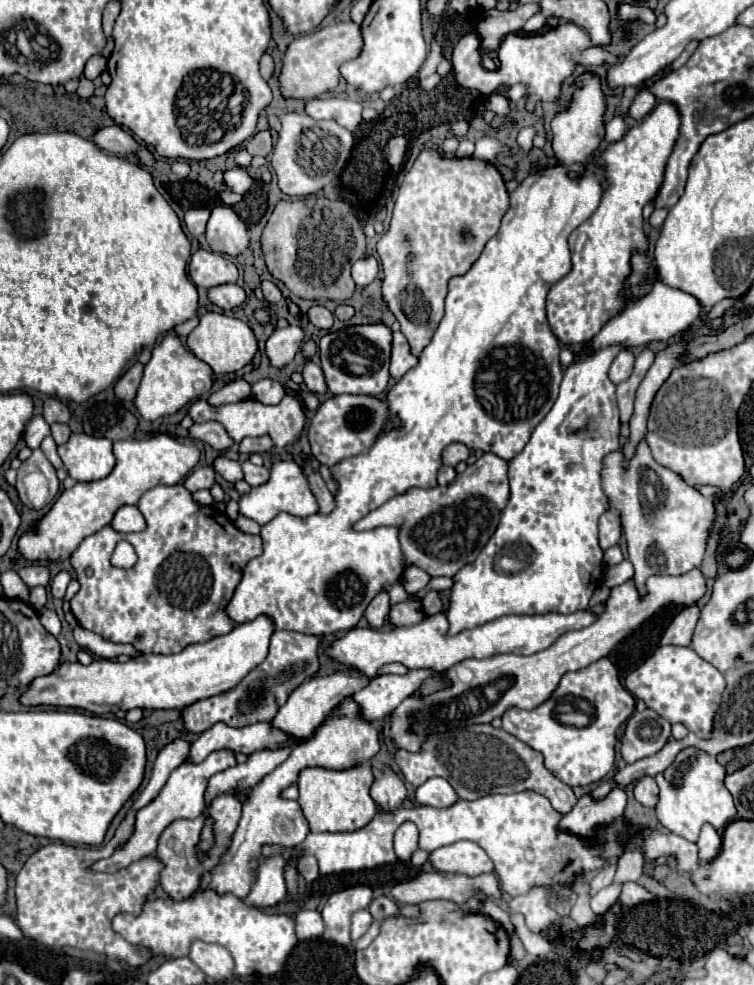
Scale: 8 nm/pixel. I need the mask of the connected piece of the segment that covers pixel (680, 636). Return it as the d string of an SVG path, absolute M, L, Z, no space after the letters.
M691 606L691 608L685 608L683 612L679 612L673 618L673 622L667 626L667 630L663 632L659 644L661 646L667 646L667 644L689 646L691 638L693 638L695 624L697 624L697 618L699 618L699 608L697 606Z

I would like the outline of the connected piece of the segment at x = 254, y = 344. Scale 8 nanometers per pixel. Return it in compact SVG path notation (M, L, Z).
M207 312L205 316L201 316L199 326L189 334L187 348L197 358L207 362L217 374L233 374L253 362L253 358L259 352L259 340L245 322L231 318L231 316L225 316L225 314Z

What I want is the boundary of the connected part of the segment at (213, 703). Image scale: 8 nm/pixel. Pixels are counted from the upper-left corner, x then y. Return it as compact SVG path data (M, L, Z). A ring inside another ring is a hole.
M275 630L271 636L269 656L251 670L233 690L223 692L219 696L211 696L207 700L199 700L183 710L185 730L189 732L205 732L217 722L225 724L253 724L255 720L267 720L267 716L275 716L279 704L287 700L287 696L303 684L309 676L319 670L317 648L321 644L321 636L307 636L301 632Z

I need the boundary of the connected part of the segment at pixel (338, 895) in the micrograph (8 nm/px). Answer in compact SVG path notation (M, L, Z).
M353 886L353 888L331 894L327 904L321 910L321 916L325 922L323 938L339 946L349 946L351 944L351 938L349 938L351 916L353 912L367 908L371 900L373 900L373 892L369 886Z

